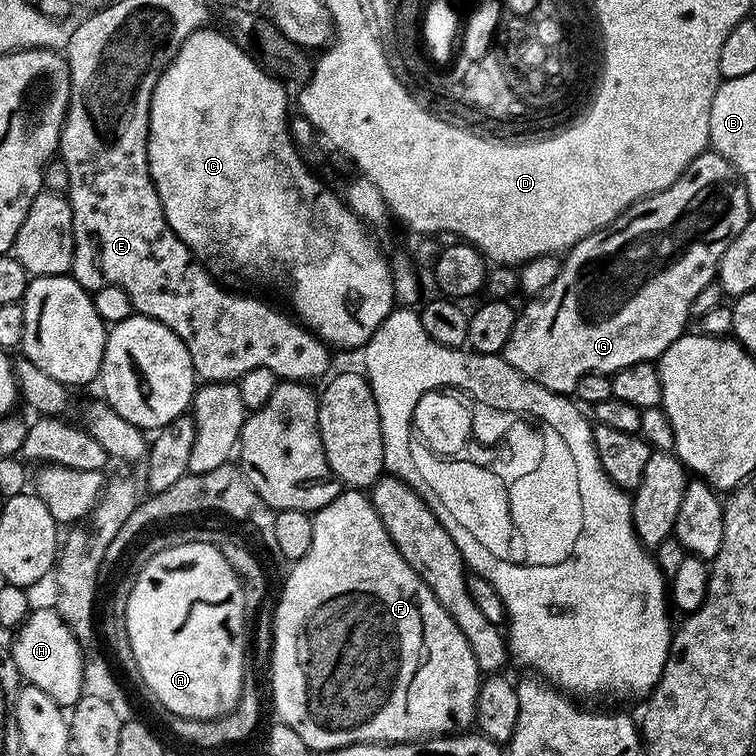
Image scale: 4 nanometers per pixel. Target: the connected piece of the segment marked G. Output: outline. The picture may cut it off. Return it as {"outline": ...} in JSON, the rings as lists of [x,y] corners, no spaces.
{"outline":[[[705,150],[703,154],[695,156],[688,163],[684,173],[669,188],[656,192],[652,196],[647,196],[645,200],[639,200],[637,204],[632,204],[626,211],[621,212],[617,220],[607,224],[599,232],[591,232],[589,236],[579,240],[573,248],[568,249],[563,257],[558,278],[554,278],[554,282],[548,288],[547,293],[539,298],[529,299],[527,301],[528,305],[524,309],[522,307],[519,309],[514,322],[514,330],[510,330],[510,338],[506,342],[502,353],[504,361],[510,366],[514,366],[514,370],[518,370],[528,380],[538,382],[546,390],[561,394],[575,393],[578,378],[582,378],[591,372],[611,374],[622,370],[626,366],[659,361],[660,355],[679,336],[685,335],[687,328],[684,327],[690,322],[689,312],[695,295],[707,284],[713,283],[717,279],[720,259],[728,248],[729,240],[748,225],[749,219],[748,191],[744,189],[744,181],[741,180],[740,175],[736,173],[735,168],[729,164],[726,158],[722,158],[714,150]]]}

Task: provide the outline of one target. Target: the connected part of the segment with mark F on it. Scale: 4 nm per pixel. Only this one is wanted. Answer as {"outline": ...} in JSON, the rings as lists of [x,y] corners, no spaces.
{"outline":[[[344,490],[329,504],[322,506],[312,516],[314,538],[310,538],[310,550],[301,560],[291,565],[292,573],[284,584],[279,598],[274,604],[272,617],[272,646],[270,667],[272,666],[272,704],[276,707],[279,723],[291,726],[301,736],[302,742],[313,753],[330,754],[335,748],[349,748],[351,744],[373,742],[416,742],[421,738],[435,738],[441,734],[464,730],[476,719],[476,699],[482,673],[466,634],[458,630],[454,618],[438,602],[438,598],[422,582],[422,578],[402,558],[394,546],[382,518],[374,510],[371,499],[360,490]]]}

